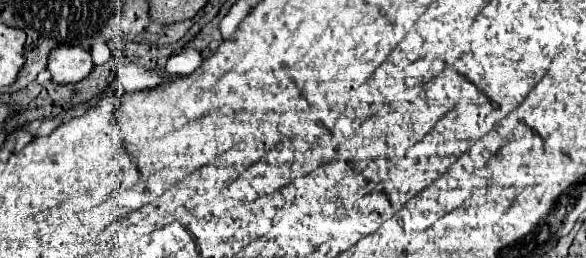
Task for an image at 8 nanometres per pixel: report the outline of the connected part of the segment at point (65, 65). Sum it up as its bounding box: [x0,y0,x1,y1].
[47,46,93,84]

